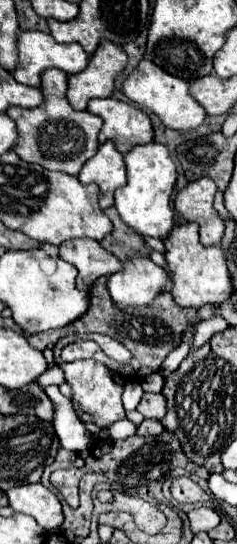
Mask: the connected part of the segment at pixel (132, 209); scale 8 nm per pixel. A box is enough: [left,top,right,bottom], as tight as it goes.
[115,141,177,239]

